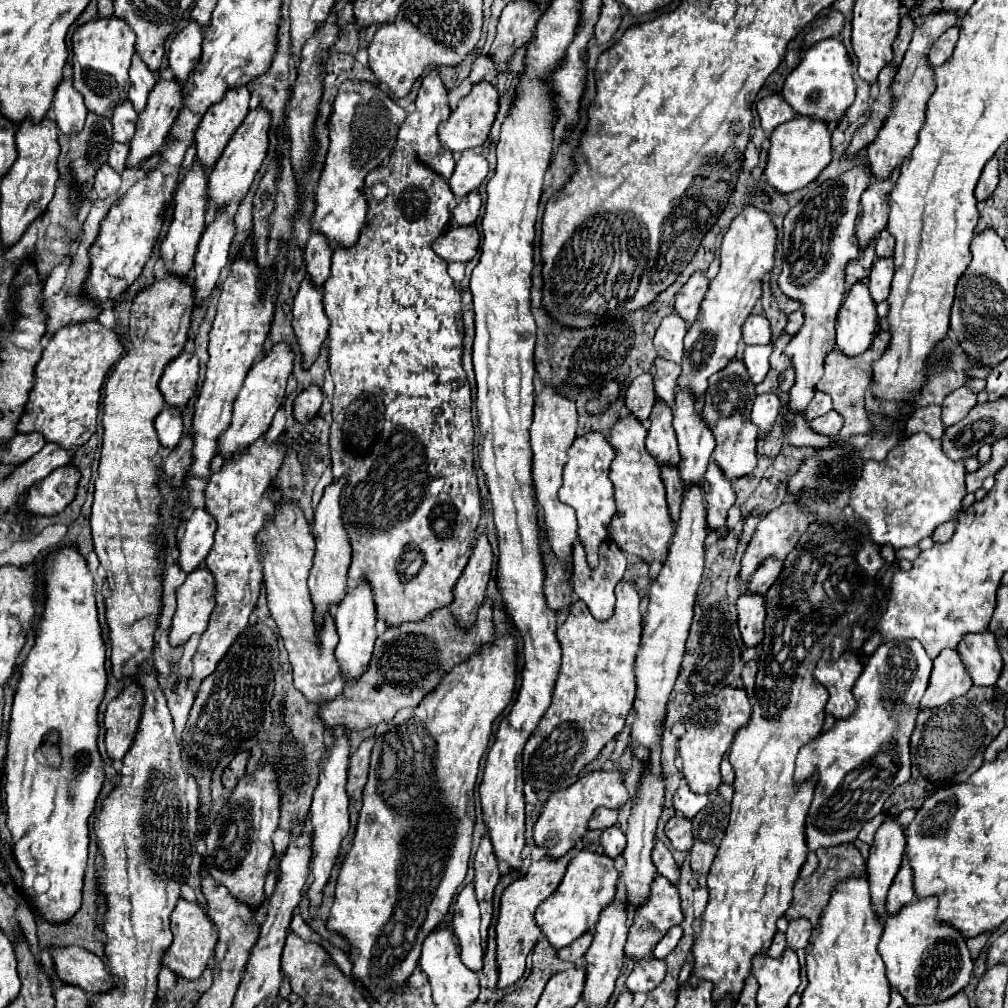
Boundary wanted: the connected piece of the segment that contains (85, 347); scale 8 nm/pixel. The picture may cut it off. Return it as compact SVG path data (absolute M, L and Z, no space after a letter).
M94 319L58 329L36 365L36 385L18 421L18 433L40 431L48 443L60 443L60 447L74 453L96 431L100 389L122 351L118 335Z

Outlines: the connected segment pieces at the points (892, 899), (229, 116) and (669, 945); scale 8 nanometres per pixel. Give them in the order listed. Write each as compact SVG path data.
M908 859L902 861L900 871L894 877L894 883L886 897L886 913L896 915L904 905L914 903L916 895L912 891L912 871L908 871Z
M232 87L226 91L220 103L206 111L196 131L196 159L204 163L204 167L214 167L226 143L242 125L244 117L248 115L248 101L250 91L246 87Z
M672 927L672 929L660 939L660 943L652 949L652 955L654 955L656 959L666 959L666 955L676 947L676 943L680 941L680 937L682 937L682 927Z

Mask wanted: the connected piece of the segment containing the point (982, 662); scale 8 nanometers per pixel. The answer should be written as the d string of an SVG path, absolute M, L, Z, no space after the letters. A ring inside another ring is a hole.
M988 629L982 633L966 635L960 641L958 651L964 659L966 669L970 671L974 685L992 687L998 681L1002 671L1002 659L996 647L996 637Z

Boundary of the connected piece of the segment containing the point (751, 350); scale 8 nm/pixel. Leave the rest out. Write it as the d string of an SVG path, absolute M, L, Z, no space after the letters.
M748 345L744 349L742 363L746 365L752 383L760 383L766 377L770 369L770 363L768 363L770 353L772 353L772 345Z

